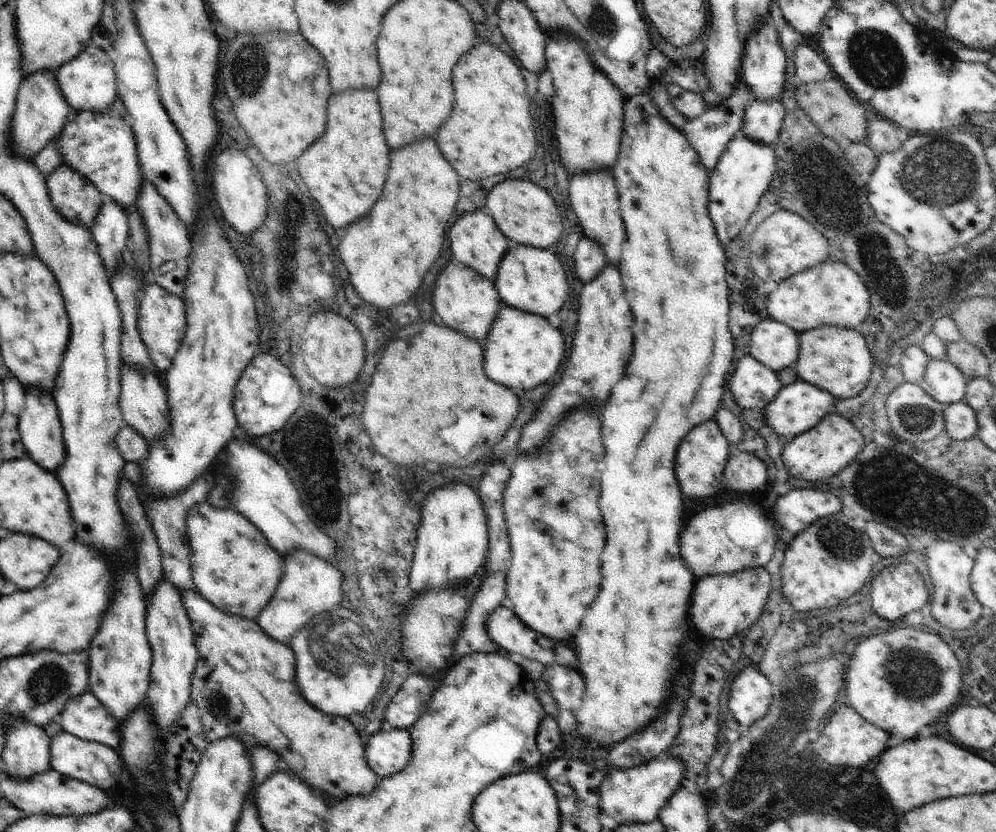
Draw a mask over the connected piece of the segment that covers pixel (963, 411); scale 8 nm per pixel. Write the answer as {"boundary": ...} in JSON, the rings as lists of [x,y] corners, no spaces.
{"boundary":[[[964,399],[952,404],[944,410],[945,430],[951,439],[962,441],[977,434],[977,411]]]}

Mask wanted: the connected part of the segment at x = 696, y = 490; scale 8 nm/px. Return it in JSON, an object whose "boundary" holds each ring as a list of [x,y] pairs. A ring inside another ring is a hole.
{"boundary":[[[714,418],[696,426],[692,432],[688,432],[688,436],[684,436],[676,454],[676,478],[680,482],[680,490],[688,498],[700,500],[718,494],[722,486],[720,480],[723,482],[723,472],[730,456],[729,445]]]}

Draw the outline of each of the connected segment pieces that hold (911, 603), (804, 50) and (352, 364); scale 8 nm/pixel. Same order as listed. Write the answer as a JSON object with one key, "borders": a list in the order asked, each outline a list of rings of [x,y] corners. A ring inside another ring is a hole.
{"borders":[[[[886,564],[871,578],[870,603],[868,608],[876,612],[880,618],[900,620],[913,610],[920,610],[928,602],[928,589],[924,584],[922,574],[915,564]]],[[[807,41],[797,46],[793,60],[796,85],[830,79],[833,76],[830,65],[810,48]]],[[[336,310],[316,312],[303,329],[301,357],[308,372],[326,388],[342,388],[358,378],[365,363],[365,344],[360,330],[349,317]]]]}

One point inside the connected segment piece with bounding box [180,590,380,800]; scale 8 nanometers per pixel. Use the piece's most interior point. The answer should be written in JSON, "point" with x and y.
{"point":[244,680]}

